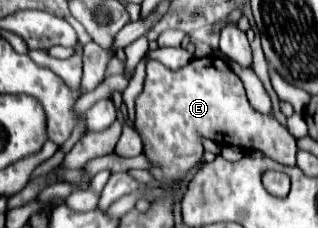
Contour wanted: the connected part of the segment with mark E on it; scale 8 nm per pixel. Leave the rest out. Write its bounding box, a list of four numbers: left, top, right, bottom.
[135,58,297,182]

